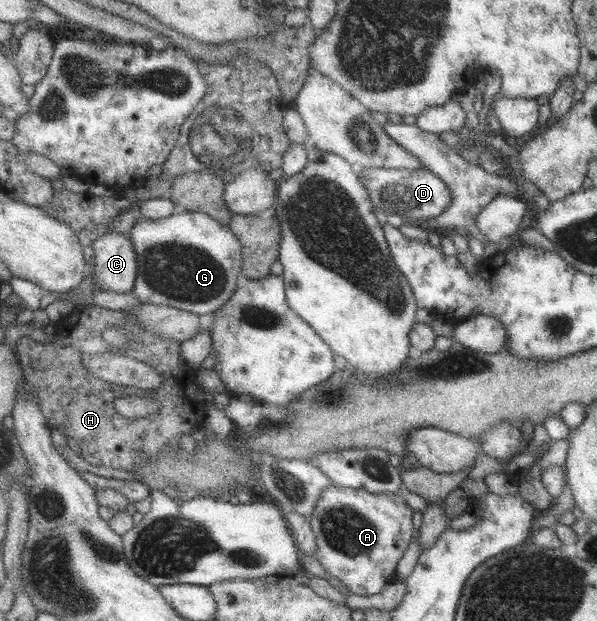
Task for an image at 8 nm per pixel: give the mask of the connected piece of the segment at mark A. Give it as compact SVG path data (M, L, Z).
M332 484L323 492L311 516L312 529L317 535L319 545L319 562L328 570L329 575L343 582L351 593L373 596L383 592L388 584L397 580L397 564L407 552L413 538L416 538L413 512L401 493L373 493L365 489L337 487Z

